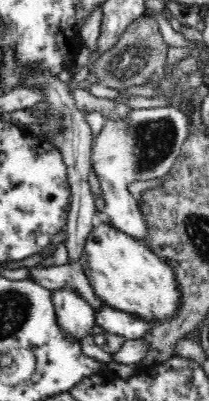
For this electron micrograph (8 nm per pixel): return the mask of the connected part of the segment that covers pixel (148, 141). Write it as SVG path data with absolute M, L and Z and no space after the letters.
M171 105L155 108L131 109L125 120L107 120L91 145L91 163L105 200L104 212L111 225L139 240L147 237L147 222L139 210L137 200L127 190L133 181L155 179L171 171L189 135L190 119L181 108Z

